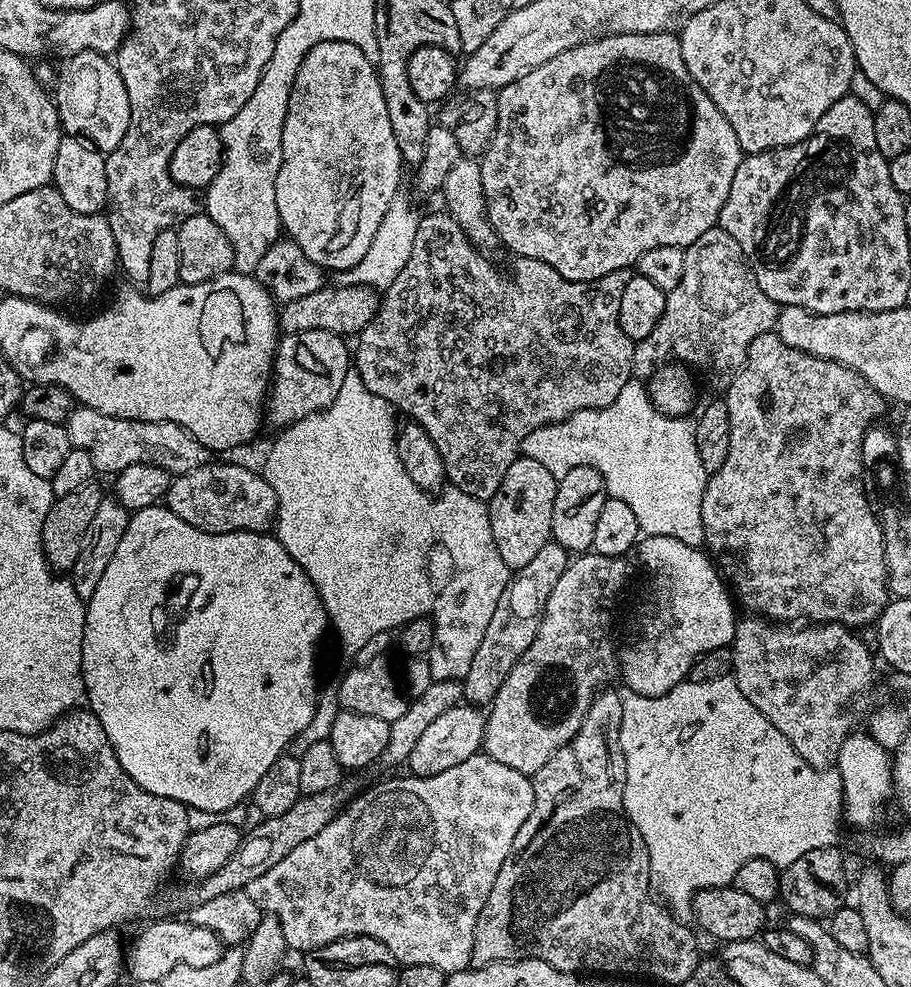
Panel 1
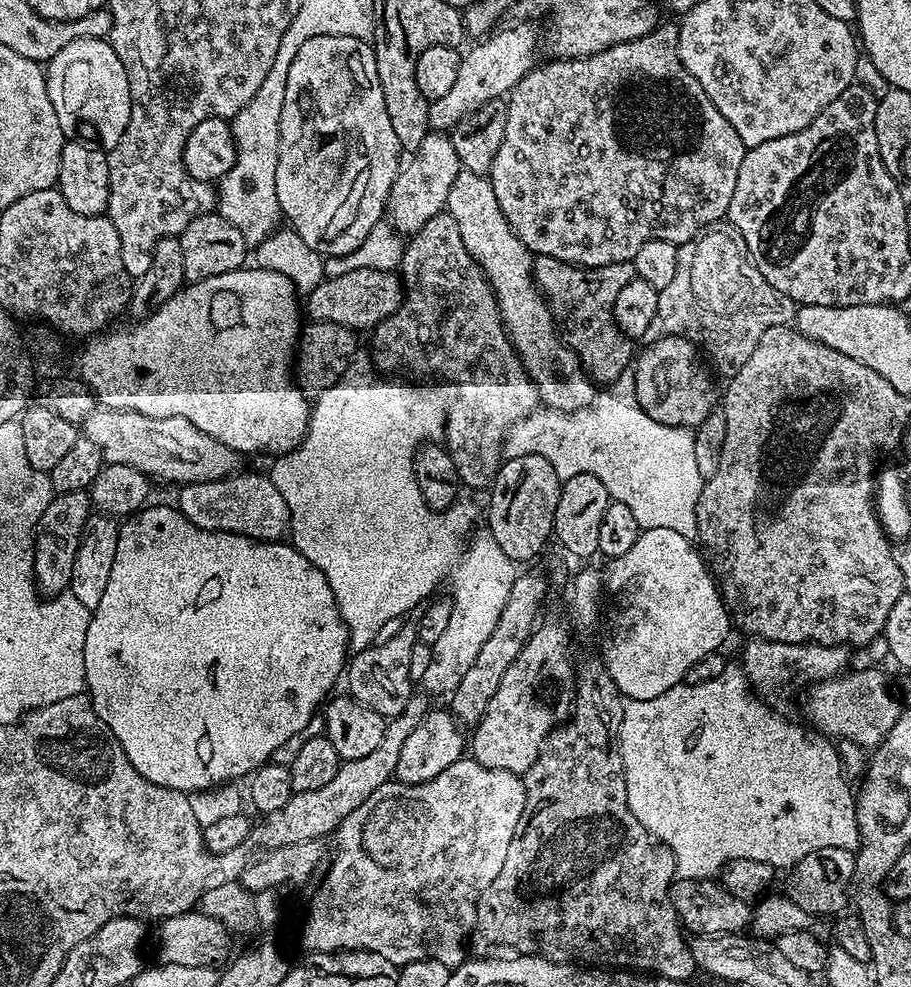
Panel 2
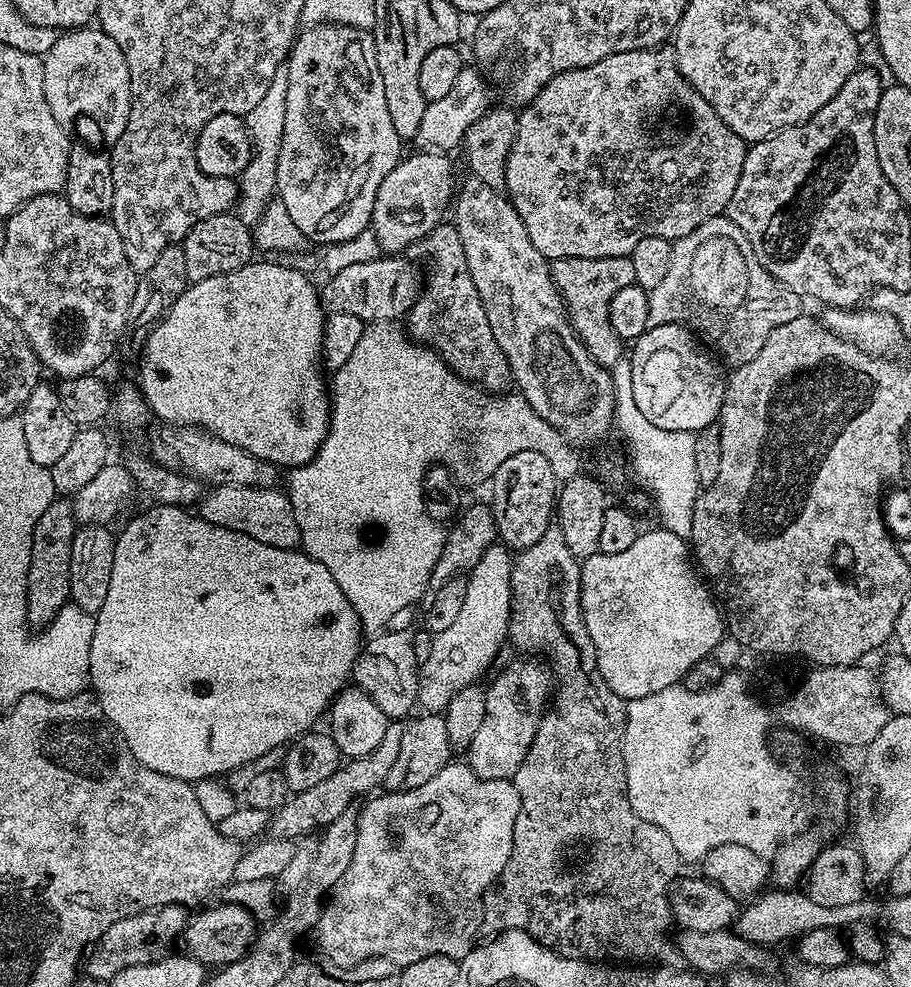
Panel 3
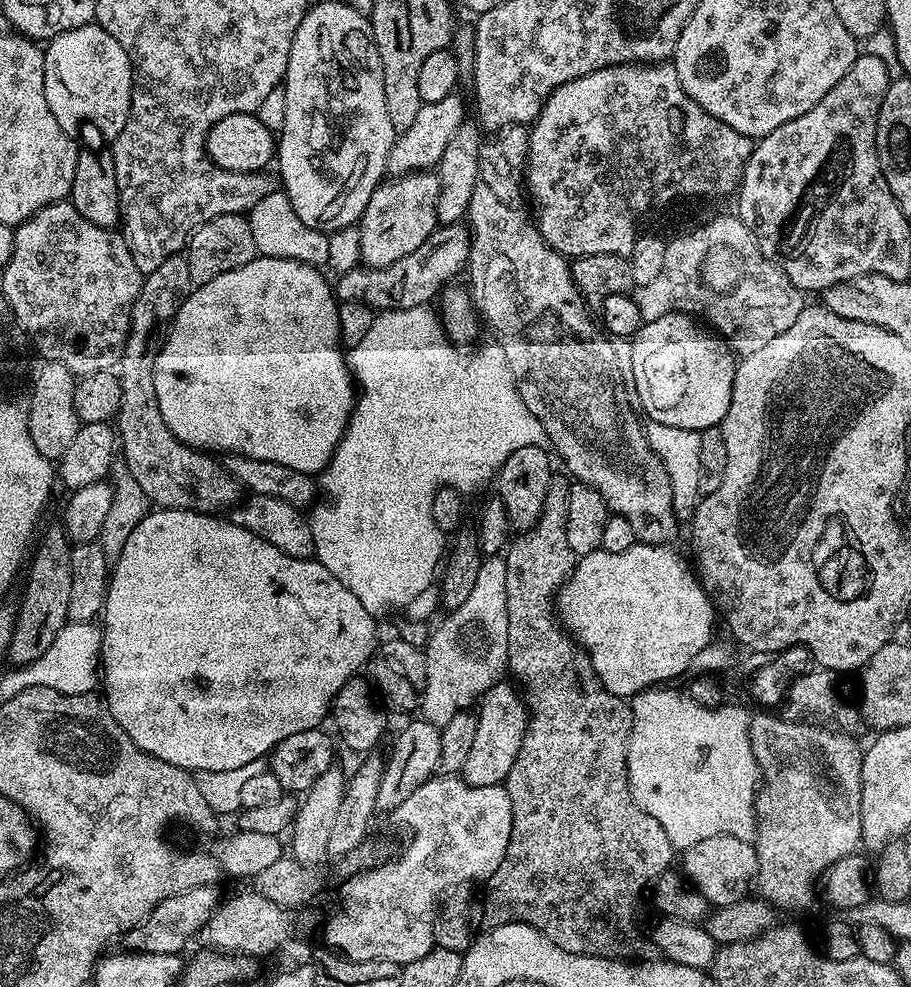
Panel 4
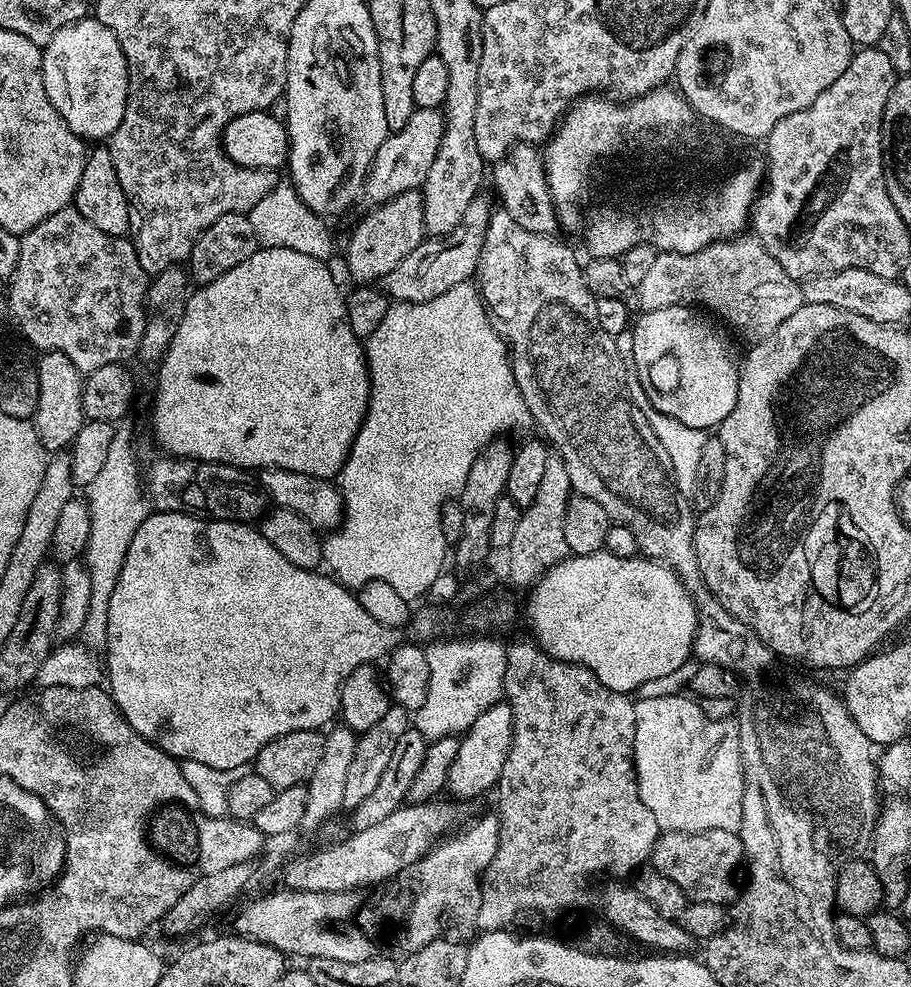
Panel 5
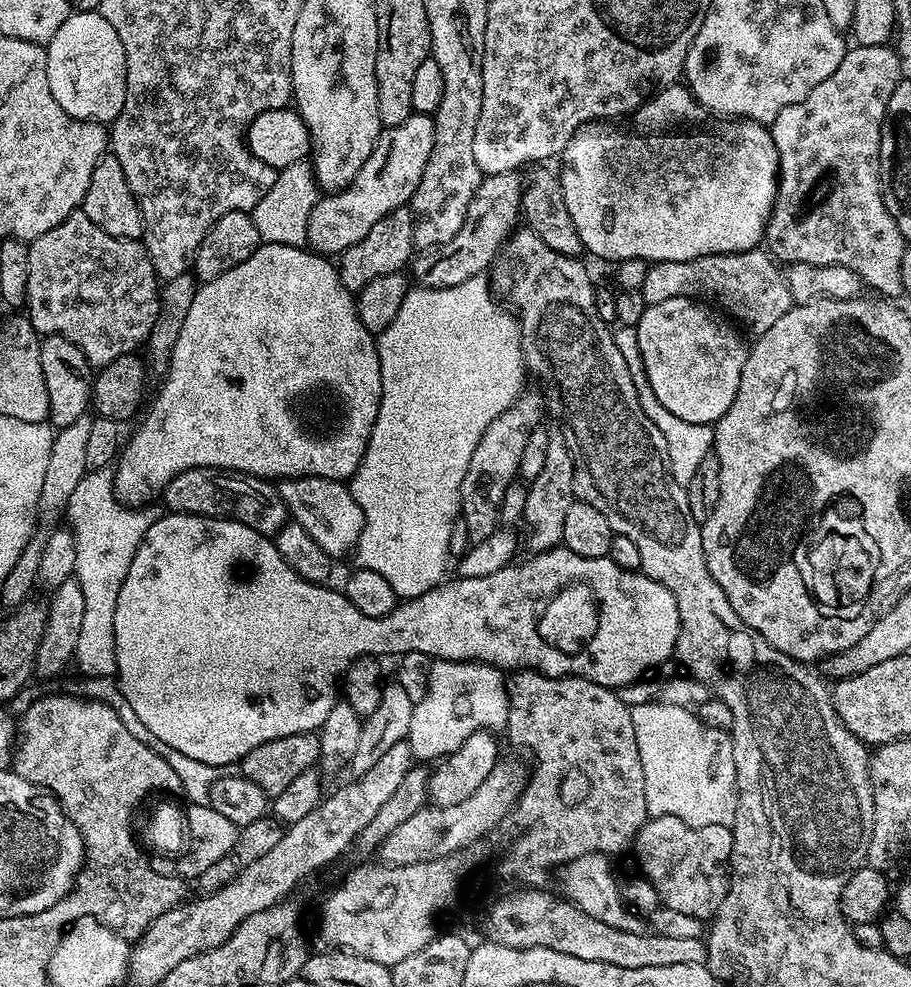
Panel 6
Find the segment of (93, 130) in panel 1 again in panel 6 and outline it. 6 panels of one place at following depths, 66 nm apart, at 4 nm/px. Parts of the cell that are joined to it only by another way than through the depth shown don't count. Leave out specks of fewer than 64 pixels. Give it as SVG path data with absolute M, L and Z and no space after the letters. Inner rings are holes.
M73 11L66 22L58 26L58 34L48 40L46 51L46 78L50 94L54 94L54 102L58 102L58 106L62 106L66 114L70 114L75 120L92 120L105 126L111 125L118 114L122 114L122 106L126 102L126 54L114 26L110 26L110 22L106 22L99 11Z

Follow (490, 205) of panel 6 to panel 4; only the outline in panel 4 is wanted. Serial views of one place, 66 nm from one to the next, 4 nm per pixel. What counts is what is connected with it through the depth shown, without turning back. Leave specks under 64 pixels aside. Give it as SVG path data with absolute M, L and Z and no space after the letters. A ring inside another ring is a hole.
M463 223L441 227L432 233L431 238L425 244L418 246L418 250L414 250L414 254L406 254L406 258L398 258L398 262L394 262L390 266L386 266L385 268L357 266L343 273L339 277L340 281L337 284L335 281L334 295L337 301L353 300L354 302L362 302L363 304L367 304L369 308L379 310L380 312L410 310L414 306L431 305L439 297L440 293L455 281L452 279L459 272L461 275L467 269L471 245L472 237L469 229Z

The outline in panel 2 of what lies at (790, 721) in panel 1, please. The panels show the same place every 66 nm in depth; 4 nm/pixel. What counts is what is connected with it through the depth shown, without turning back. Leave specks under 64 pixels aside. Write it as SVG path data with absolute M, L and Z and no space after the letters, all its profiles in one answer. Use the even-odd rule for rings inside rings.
M755 638L749 639L747 643L742 661L744 674L756 695L768 702L788 700L799 688L804 690L821 680L834 679L849 667L849 649L839 644L787 644Z

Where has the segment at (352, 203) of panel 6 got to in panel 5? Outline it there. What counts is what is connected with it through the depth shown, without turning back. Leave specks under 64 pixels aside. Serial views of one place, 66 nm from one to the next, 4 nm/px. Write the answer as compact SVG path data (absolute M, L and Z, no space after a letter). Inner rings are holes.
M417 108L410 122L402 126L402 130L389 132L382 146L378 146L378 154L364 178L363 195L368 195L373 205L378 205L403 192L423 189L426 174L430 174L430 166L434 162L434 154L438 154L443 129L443 111L435 108Z

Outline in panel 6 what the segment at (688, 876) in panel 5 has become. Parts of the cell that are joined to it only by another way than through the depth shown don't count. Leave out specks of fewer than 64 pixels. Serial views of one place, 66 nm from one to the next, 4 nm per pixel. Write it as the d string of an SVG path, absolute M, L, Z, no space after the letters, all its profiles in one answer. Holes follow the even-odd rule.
M653 816L636 835L639 871L658 890L663 907L703 922L711 921L728 893L732 830L729 825L690 826L677 816Z

